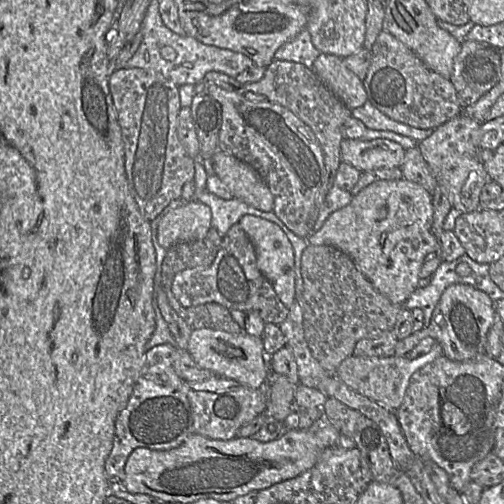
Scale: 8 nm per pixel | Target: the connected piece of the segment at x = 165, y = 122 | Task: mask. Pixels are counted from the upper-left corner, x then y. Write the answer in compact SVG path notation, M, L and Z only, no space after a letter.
M121 68L111 73L109 78L109 88L117 112L118 123L122 133L125 151L125 168L129 191L135 199L144 217L149 221L155 220L172 201L181 199L183 186L187 182L193 181L195 177L195 160L188 155L177 136L178 115L180 110L182 109L179 96L179 86L177 86L172 81L166 79L162 74L154 70L147 70L142 68Z

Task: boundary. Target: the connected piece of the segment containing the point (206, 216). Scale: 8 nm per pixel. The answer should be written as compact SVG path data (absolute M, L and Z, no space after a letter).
M189 200L159 220L155 239L167 250L178 243L203 239L210 228L210 208L197 200Z

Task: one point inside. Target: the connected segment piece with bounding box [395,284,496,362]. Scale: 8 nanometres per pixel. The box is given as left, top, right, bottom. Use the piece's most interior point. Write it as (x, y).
(461, 321)

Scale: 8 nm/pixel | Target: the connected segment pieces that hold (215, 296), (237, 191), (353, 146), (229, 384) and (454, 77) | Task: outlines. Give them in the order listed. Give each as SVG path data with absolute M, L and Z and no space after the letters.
M238 224L233 225L222 237L211 265L178 273L173 278L170 290L184 307L217 303L230 311L237 310L246 314L257 312L267 324L280 325L289 314L289 309L280 301L272 284L258 269L254 246Z
M221 151L212 156L211 163L215 175L234 198L263 212L272 212L274 197L253 167Z
M348 139L341 142L341 160L361 172L400 167L406 150L388 139Z
M213 376L202 382L183 383L193 418L193 433L215 440L236 438L236 432L265 412L265 397L260 389L253 389L237 381Z
M462 41L449 80L463 109L475 104L497 84L501 72L501 51L487 43Z

